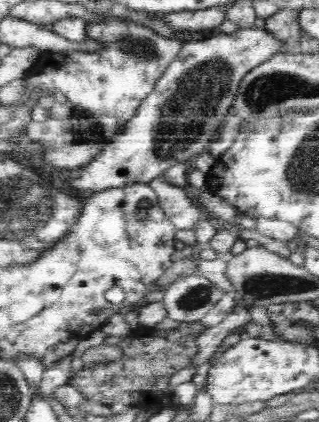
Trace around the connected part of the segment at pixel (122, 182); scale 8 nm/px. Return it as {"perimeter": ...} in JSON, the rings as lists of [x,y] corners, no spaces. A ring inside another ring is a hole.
{"perimeter":[[[238,28],[236,31],[230,34],[220,33],[219,35],[214,35],[207,39],[201,40],[190,40],[183,44],[178,58],[174,60],[172,64],[167,68],[167,71],[155,82],[154,90],[142,101],[142,104],[138,107],[137,113],[132,117],[127,123],[121,126],[120,130],[113,136],[113,138],[108,141],[108,146],[104,148],[104,152],[99,154],[92,163],[88,164],[81,169],[70,170],[70,172],[63,172],[63,180],[69,183],[71,190],[78,190],[79,192],[95,192],[95,191],[105,191],[113,188],[122,188],[123,186],[130,186],[135,184],[146,184],[153,181],[155,178],[161,176],[161,174],[168,170],[171,166],[175,164],[182,164],[186,162],[192,163],[200,153],[210,152],[212,142],[216,142],[219,138],[219,133],[222,130],[222,124],[225,122],[225,118],[232,113],[233,104],[235,98],[237,97],[241,82],[245,79],[245,76],[254,68],[263,65],[266,61],[269,61],[273,56],[284,54],[287,52],[287,44],[278,38],[276,34],[272,34],[270,31],[263,28]]]}

